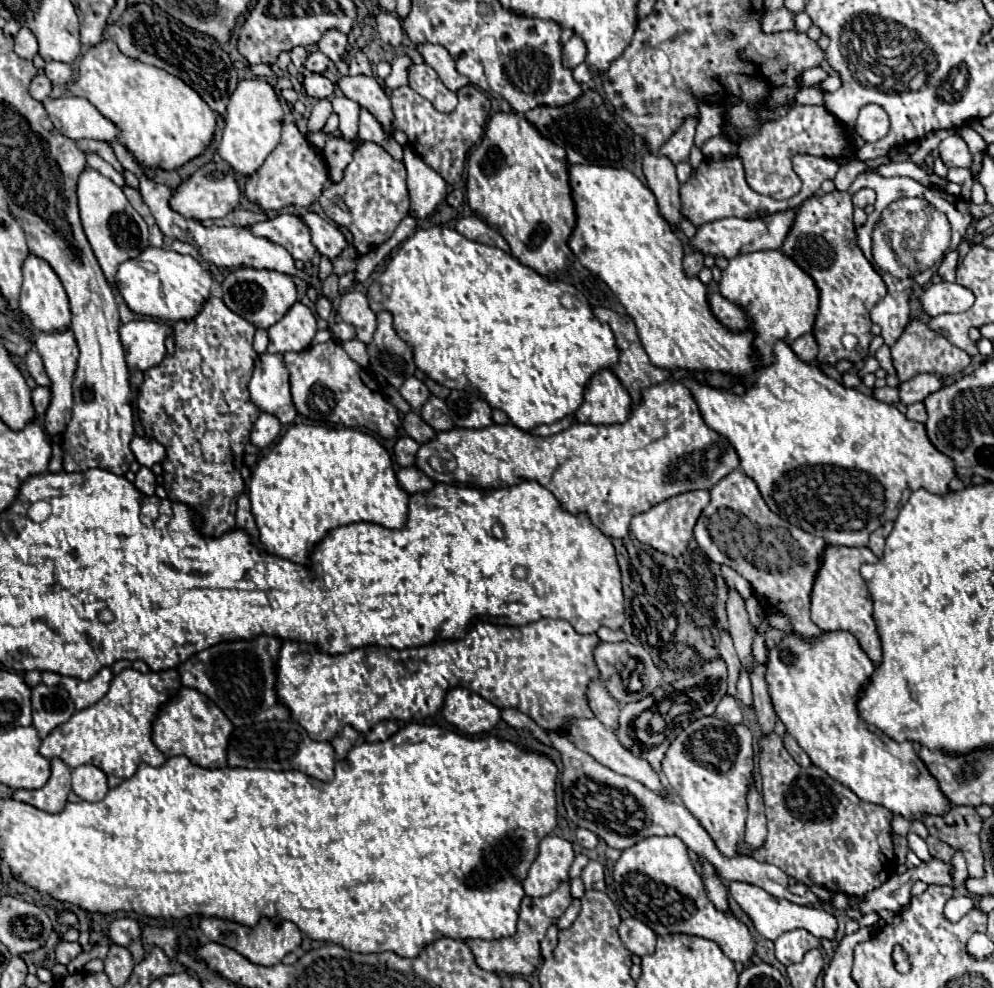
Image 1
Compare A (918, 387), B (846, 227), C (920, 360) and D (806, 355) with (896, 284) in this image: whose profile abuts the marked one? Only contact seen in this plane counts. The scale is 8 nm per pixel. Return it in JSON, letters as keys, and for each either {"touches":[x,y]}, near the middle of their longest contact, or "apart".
{"A":"apart","B":{"touches":[881,298]},"C":{"touches":[902,333]},"D":"apart"}

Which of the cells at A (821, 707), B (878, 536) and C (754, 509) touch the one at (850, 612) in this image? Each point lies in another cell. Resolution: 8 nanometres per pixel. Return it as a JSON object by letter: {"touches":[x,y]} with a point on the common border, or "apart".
{"A":{"touches":[856,640]},"B":{"touches":[872,551]},"C":{"touches":[811,588]}}

